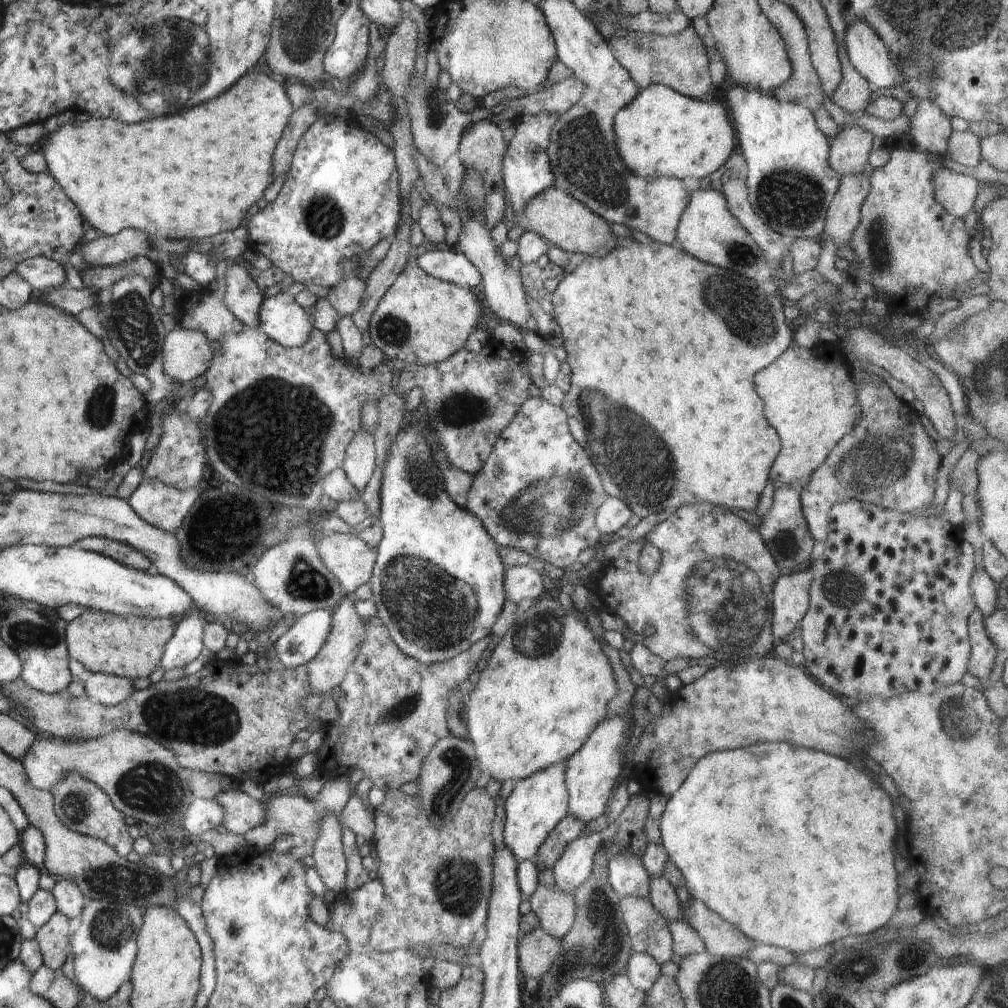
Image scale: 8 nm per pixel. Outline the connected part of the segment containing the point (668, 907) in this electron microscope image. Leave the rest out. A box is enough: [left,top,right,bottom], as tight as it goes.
[649,876,682,922]

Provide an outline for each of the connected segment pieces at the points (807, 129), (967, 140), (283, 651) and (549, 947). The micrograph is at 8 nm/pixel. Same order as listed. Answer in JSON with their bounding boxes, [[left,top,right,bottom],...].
[[724,86,840,239],[948,130,982,167],[273,609,331,668],[517,927,560,981]]

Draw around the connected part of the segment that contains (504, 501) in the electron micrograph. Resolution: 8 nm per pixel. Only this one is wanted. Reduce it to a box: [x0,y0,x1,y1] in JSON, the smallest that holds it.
[466,396,608,570]

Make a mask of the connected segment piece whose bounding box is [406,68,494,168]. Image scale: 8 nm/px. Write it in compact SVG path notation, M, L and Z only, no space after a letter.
M418 68L408 84L408 92L406 92L406 108L410 114L410 132L412 140L417 148L422 150L422 154L426 158L430 158L430 162L434 162L438 167L442 168L446 160L457 152L458 144L460 144L460 136L466 130L466 126L482 119L493 119L493 108L485 106L477 106L471 112L463 112L456 107L450 100L445 98L446 90L439 87L437 80L436 87L430 87L423 69Z

